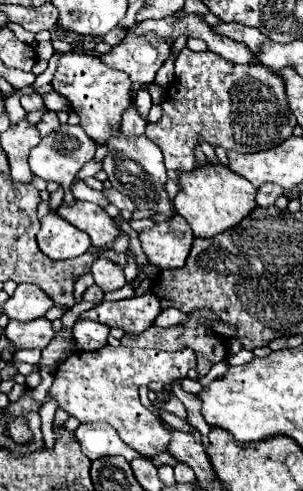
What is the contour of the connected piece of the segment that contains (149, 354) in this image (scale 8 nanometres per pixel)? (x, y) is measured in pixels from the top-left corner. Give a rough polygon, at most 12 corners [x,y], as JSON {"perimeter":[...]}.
{"perimeter":[[191,348],[73,352],[49,394],[81,424],[103,420],[149,458],[171,426],[139,386],[171,386]]}

